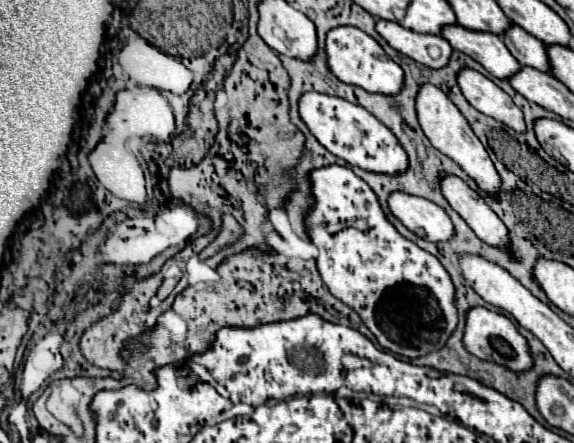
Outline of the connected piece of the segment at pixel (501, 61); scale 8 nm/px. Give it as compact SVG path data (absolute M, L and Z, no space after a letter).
M442 26L442 38L450 42L454 50L460 50L480 62L492 76L508 80L514 72L520 70L518 60L510 54L498 34L478 34L466 30L464 26Z

